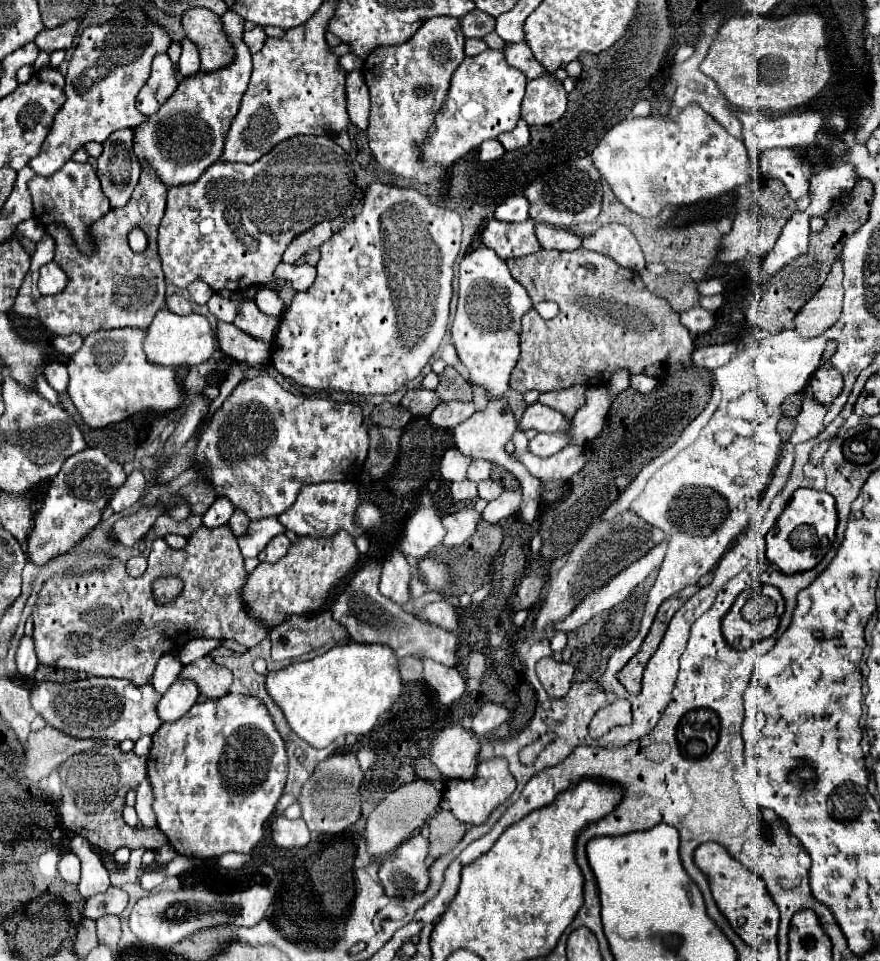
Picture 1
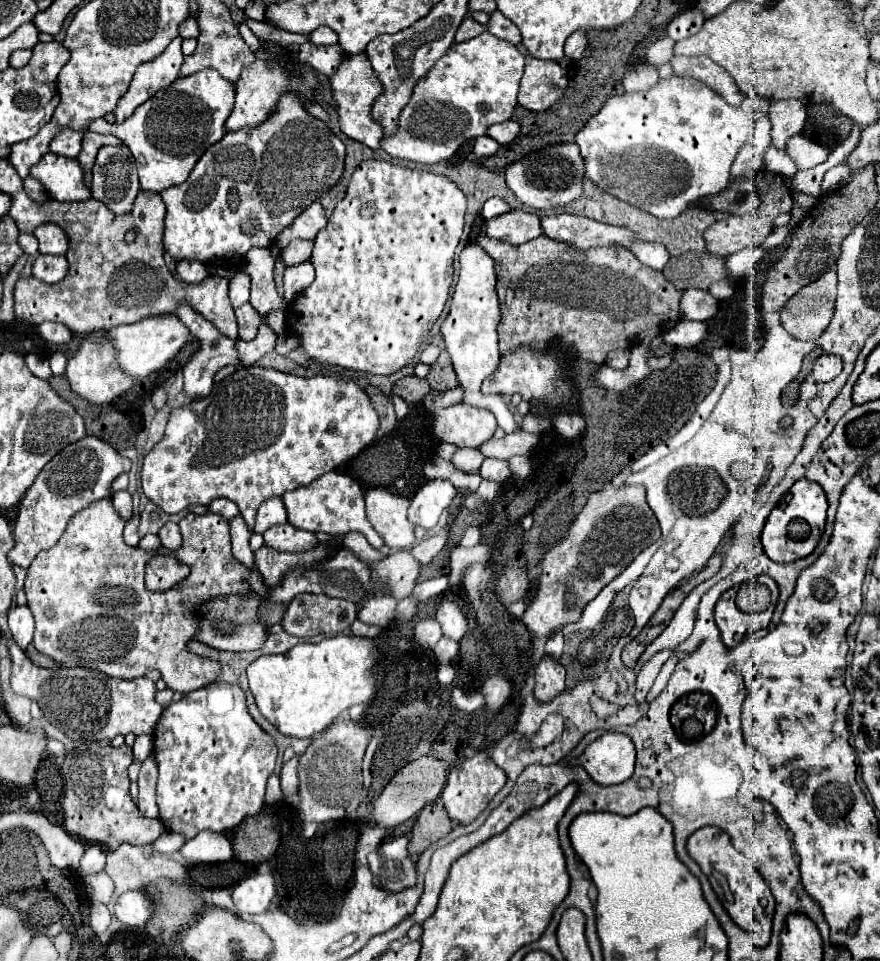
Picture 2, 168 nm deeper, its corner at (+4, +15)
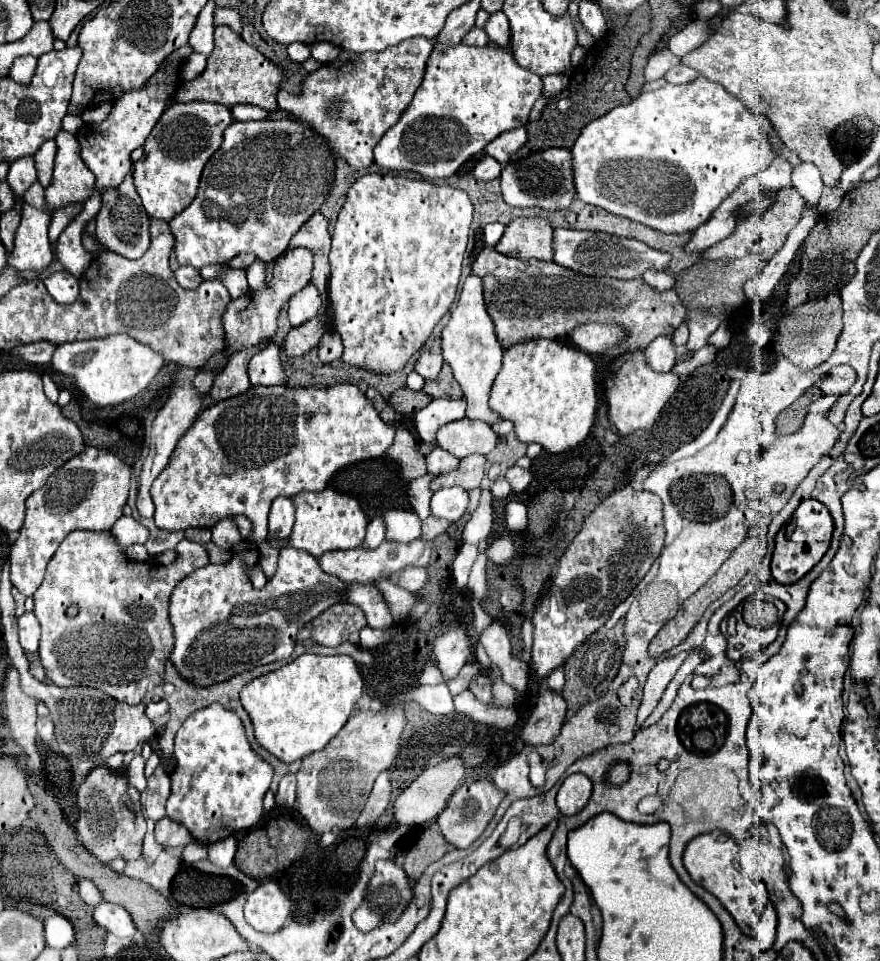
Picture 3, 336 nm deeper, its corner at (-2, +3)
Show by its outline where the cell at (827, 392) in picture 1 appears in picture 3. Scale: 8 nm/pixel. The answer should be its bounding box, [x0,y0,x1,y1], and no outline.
[821,366,857,396]

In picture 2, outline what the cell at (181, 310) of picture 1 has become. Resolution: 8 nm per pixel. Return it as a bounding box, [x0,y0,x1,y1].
[177,302,237,400]

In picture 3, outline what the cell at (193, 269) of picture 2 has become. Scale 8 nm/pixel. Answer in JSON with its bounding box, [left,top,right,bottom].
[175,266,203,290]

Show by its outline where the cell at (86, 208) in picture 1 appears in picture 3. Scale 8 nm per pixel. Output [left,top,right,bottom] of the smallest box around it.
[33,140,57,186]

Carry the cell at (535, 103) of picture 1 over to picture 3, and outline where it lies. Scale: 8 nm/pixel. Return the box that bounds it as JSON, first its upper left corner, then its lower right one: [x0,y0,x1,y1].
[543,74,569,96]

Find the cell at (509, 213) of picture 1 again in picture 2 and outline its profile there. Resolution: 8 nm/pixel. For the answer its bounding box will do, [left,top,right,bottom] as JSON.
[483,196,511,218]

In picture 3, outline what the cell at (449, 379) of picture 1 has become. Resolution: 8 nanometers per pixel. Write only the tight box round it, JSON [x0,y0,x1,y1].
[423,364,463,398]

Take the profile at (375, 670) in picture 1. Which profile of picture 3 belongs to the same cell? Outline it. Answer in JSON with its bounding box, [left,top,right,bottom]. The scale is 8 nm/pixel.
[241,654,363,764]

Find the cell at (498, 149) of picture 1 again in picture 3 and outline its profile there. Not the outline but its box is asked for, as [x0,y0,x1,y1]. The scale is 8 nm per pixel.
[473,156,501,180]

